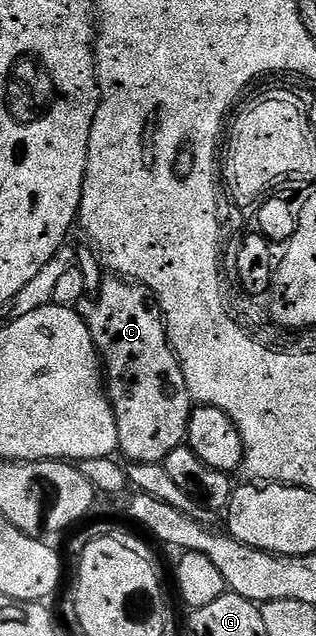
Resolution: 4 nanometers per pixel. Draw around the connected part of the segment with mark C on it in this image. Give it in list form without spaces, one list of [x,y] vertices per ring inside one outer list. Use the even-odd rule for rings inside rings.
[[[105,278],[102,279],[101,287],[96,289],[93,301],[89,304],[89,309],[84,309],[85,324],[89,327],[89,333],[93,339],[93,345],[96,346],[98,353],[103,357],[103,372],[107,377],[107,395],[110,404],[113,406],[113,412],[117,415],[117,447],[120,455],[125,455],[126,461],[134,464],[143,462],[162,463],[171,450],[182,447],[186,443],[189,434],[189,419],[195,407],[195,401],[187,390],[187,382],[183,378],[181,363],[177,361],[177,354],[173,350],[173,343],[169,341],[169,329],[165,326],[165,318],[162,309],[155,303],[155,297],[144,284],[134,282],[128,278]]]

